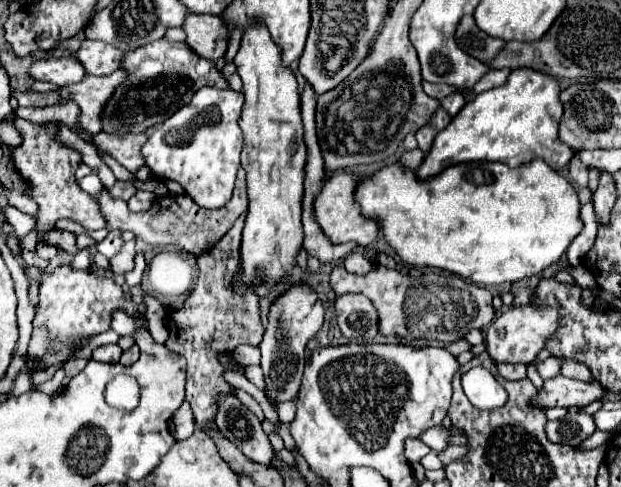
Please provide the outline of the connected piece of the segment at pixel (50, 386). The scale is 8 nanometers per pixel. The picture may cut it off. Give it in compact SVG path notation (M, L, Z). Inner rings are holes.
M60 369L50 381L46 381L46 383L42 383L42 385L32 385L32 391L42 391L42 393L46 393L46 395L52 395L52 393L60 387L60 383L62 383L62 379L64 378L64 369Z

